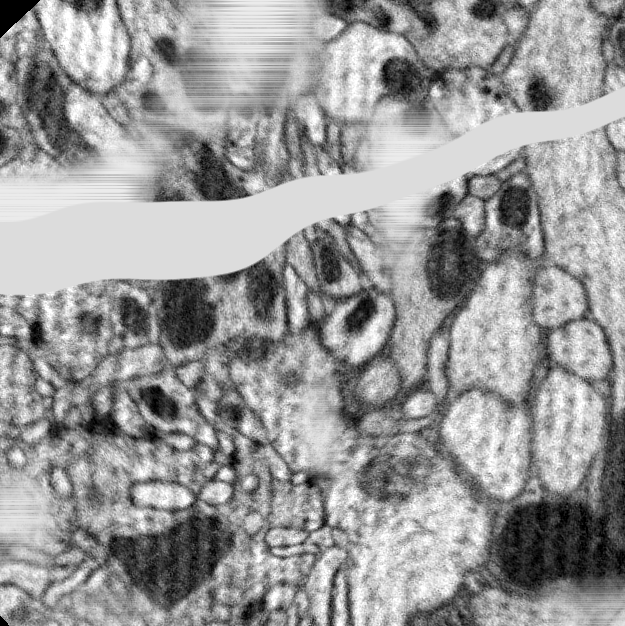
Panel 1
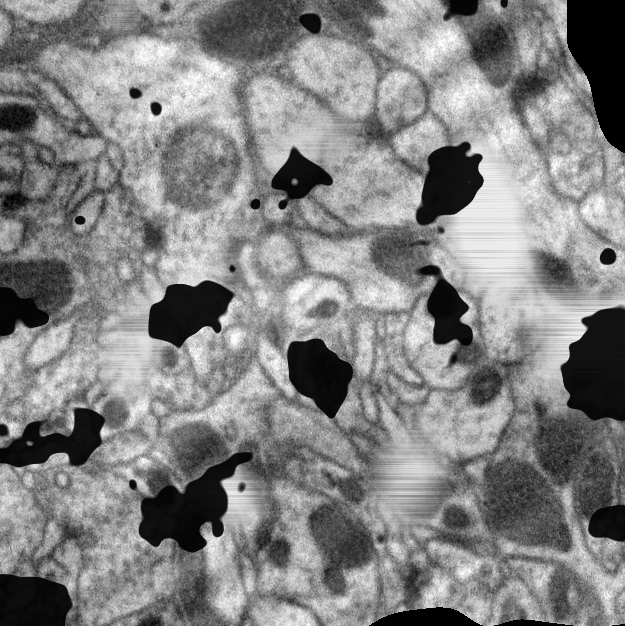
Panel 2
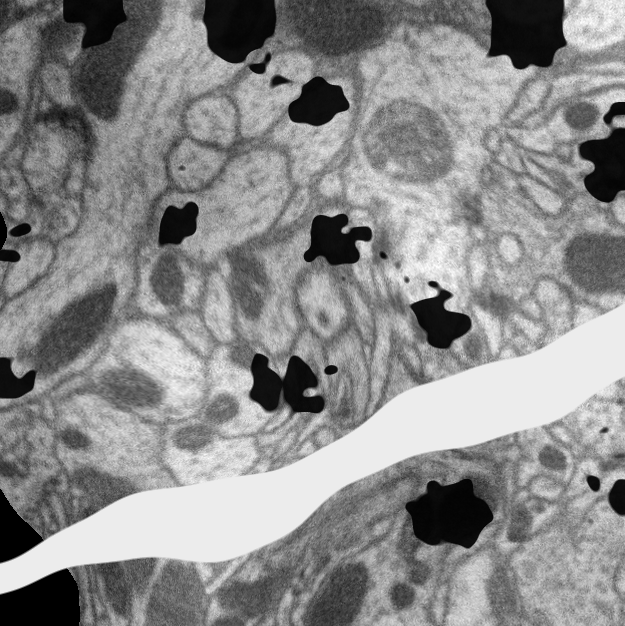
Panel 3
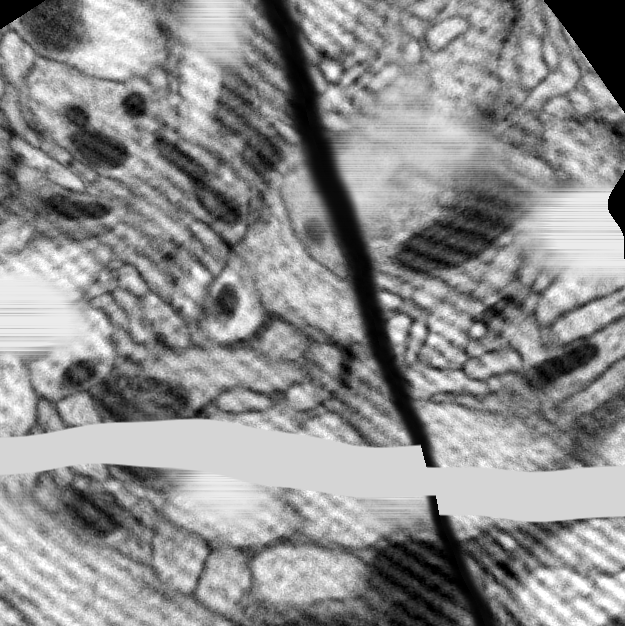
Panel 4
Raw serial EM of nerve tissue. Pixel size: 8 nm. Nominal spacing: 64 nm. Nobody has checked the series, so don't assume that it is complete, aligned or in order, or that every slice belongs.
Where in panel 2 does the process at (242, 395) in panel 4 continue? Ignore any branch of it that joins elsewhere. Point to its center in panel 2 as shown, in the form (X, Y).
(312, 212)

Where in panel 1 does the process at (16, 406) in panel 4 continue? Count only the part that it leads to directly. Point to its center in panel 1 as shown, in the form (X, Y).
(474, 104)

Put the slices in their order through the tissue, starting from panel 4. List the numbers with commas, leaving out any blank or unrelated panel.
4, 1, 2, 3

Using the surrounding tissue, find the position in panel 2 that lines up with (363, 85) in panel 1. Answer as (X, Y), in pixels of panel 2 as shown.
(450, 411)

